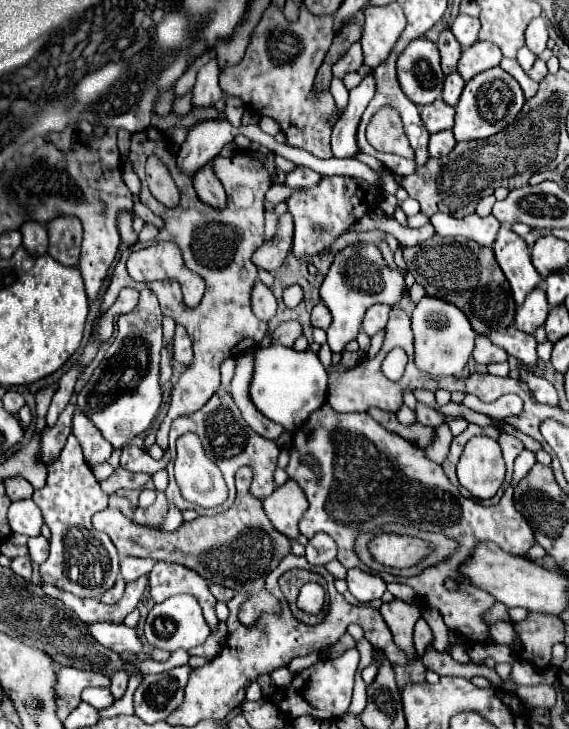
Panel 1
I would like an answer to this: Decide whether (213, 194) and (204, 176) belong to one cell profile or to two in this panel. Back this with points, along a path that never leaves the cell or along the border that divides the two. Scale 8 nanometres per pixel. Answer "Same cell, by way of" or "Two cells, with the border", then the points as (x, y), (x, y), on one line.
Same cell, by way of (209, 196)

